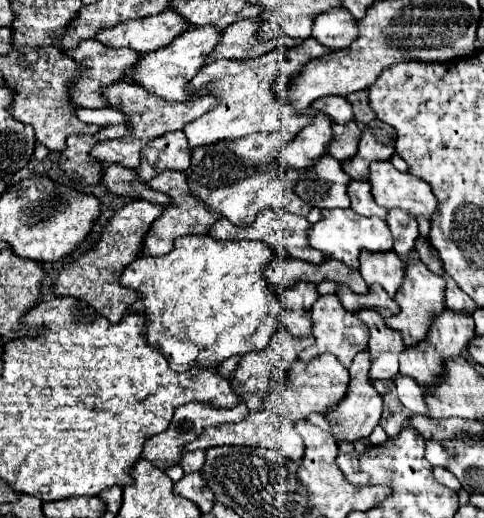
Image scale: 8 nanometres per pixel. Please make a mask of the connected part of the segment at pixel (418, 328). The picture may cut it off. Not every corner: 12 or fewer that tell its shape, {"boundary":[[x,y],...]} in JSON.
{"boundary":[[410,259],[390,327],[414,347],[446,311],[446,281]]}

